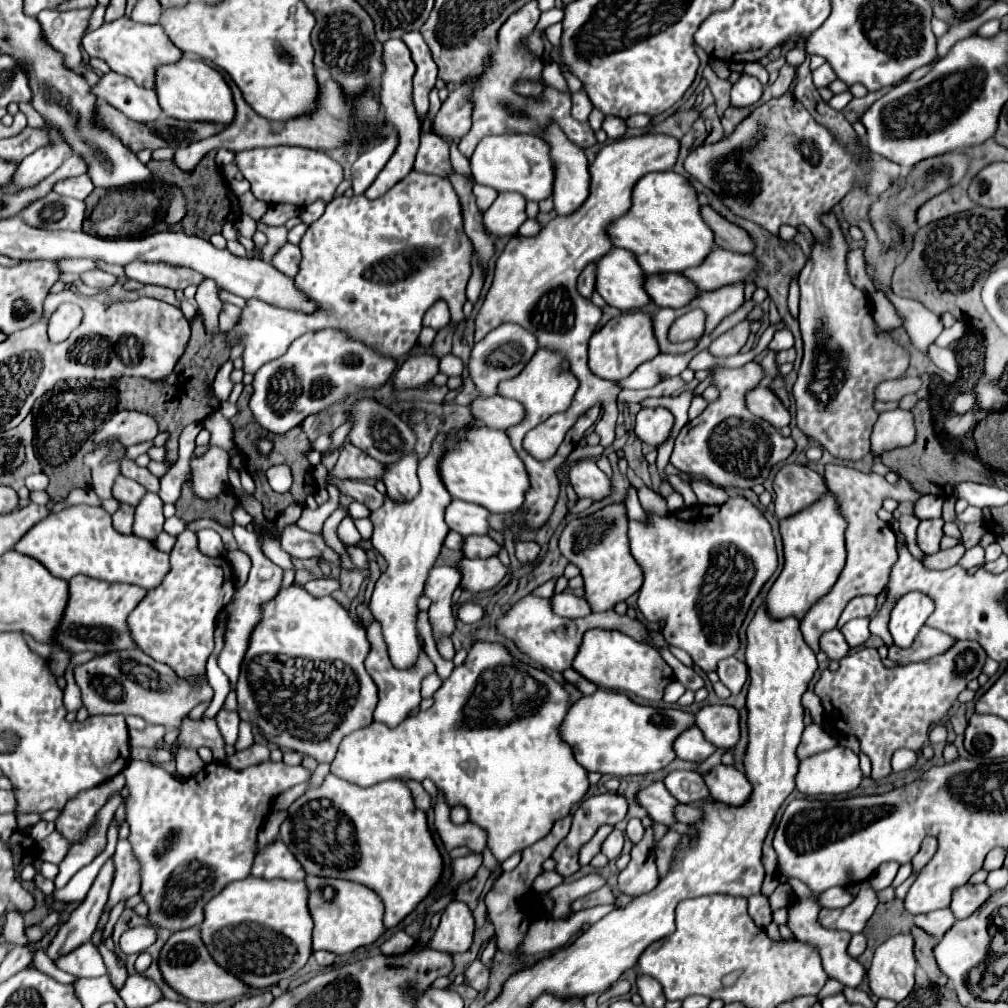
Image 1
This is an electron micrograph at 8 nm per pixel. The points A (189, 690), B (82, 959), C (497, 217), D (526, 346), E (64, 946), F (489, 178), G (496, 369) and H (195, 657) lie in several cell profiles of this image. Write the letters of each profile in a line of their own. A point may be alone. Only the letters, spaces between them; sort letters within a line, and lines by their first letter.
A
B
C
D G
E
F
H

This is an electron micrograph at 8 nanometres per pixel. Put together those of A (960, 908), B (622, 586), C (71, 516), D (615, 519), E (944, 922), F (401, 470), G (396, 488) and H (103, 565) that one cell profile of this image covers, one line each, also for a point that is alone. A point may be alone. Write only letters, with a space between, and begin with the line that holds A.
A
B D
C H
E
F G

